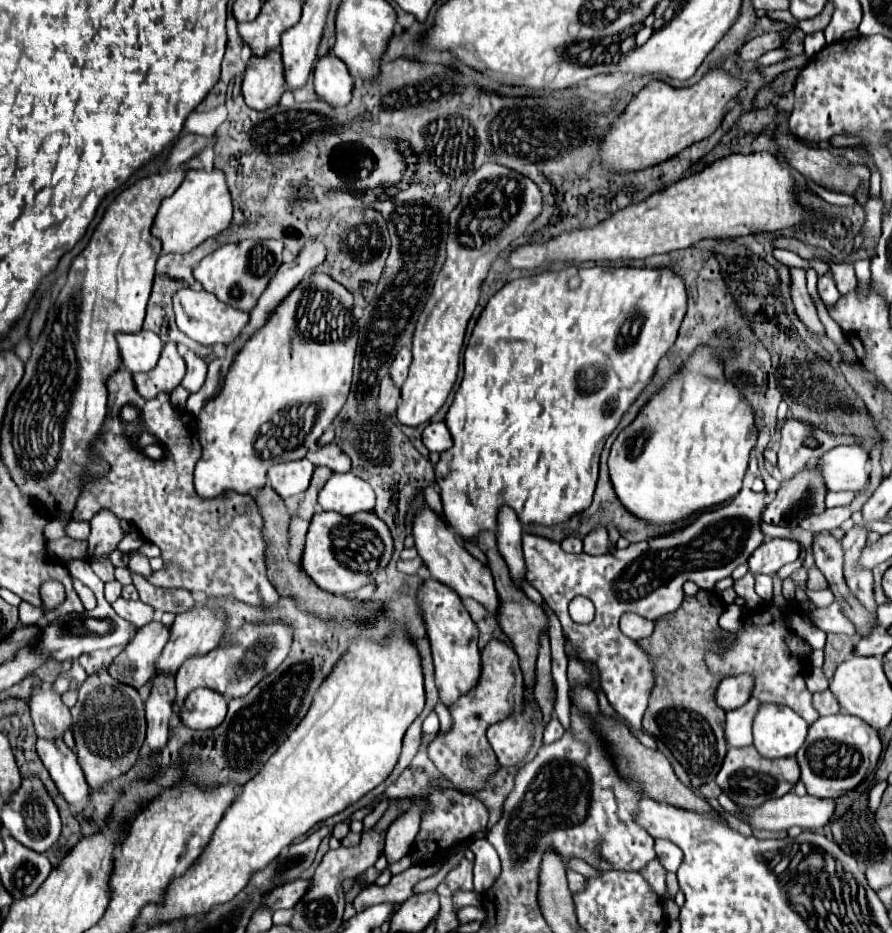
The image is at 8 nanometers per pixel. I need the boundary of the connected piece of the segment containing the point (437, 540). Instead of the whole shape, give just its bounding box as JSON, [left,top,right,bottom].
[413,504,497,612]

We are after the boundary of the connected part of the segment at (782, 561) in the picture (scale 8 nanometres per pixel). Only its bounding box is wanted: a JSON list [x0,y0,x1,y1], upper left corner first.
[749,538,799,576]

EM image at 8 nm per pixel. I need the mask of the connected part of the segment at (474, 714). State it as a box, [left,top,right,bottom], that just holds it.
[427,640,525,792]

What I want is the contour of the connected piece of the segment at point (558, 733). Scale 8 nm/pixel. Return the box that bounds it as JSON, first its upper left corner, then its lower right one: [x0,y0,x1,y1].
[543,716,565,744]

